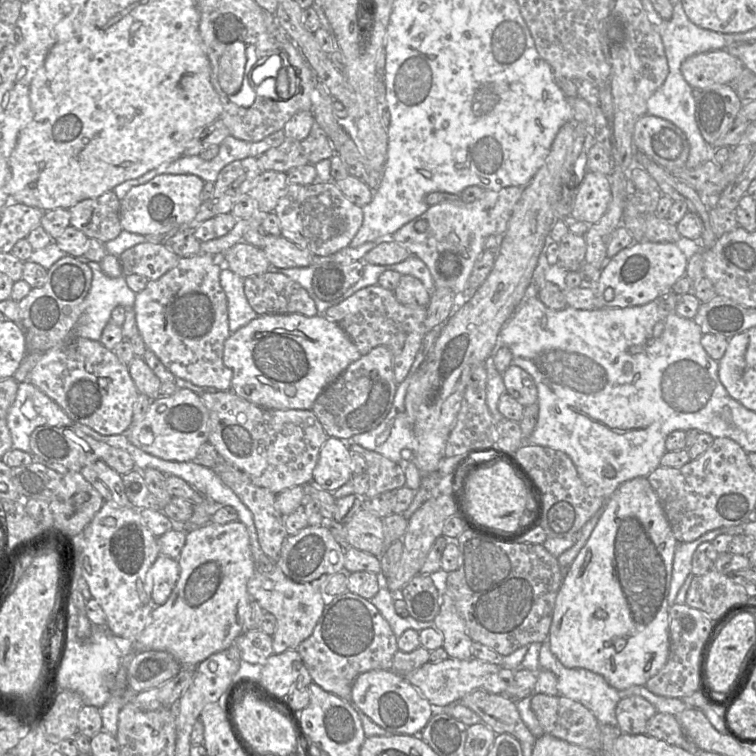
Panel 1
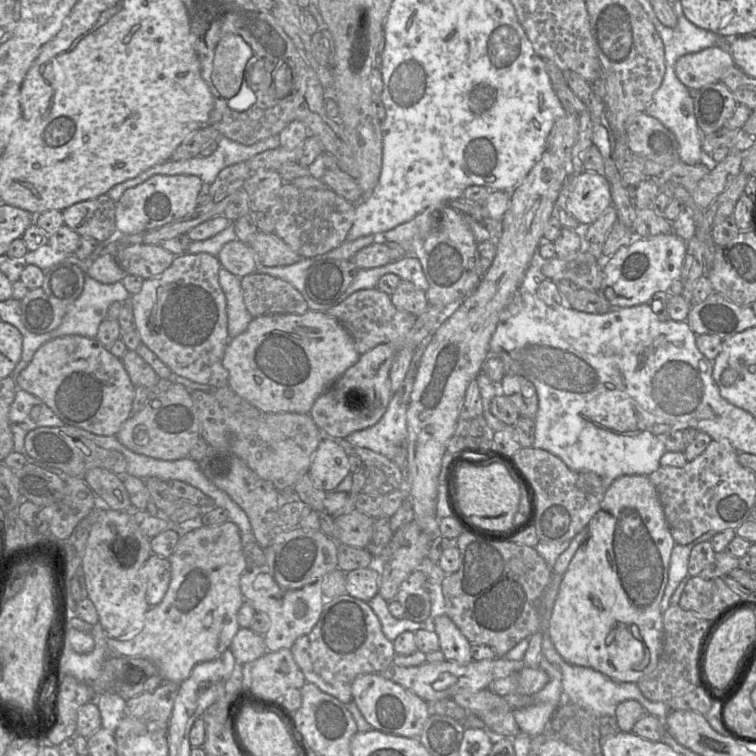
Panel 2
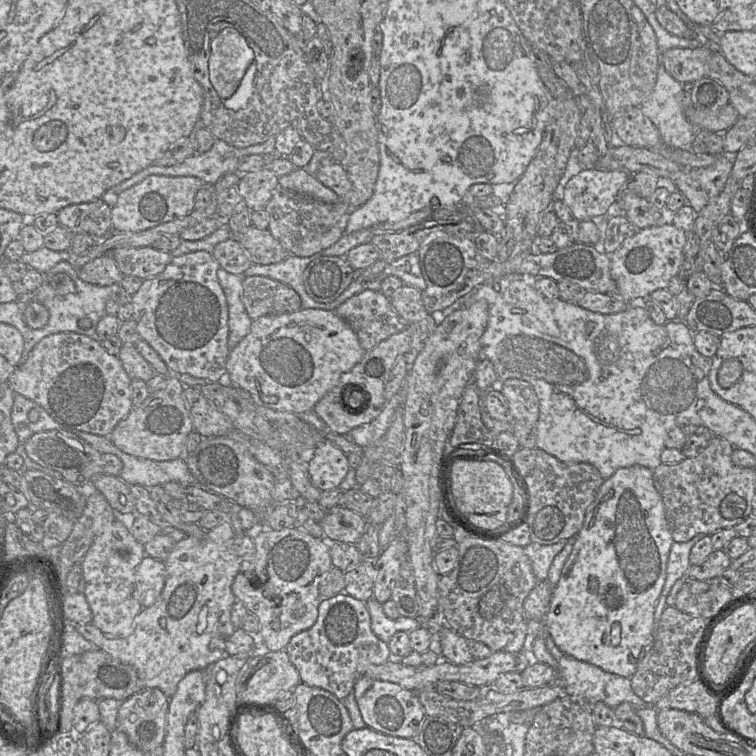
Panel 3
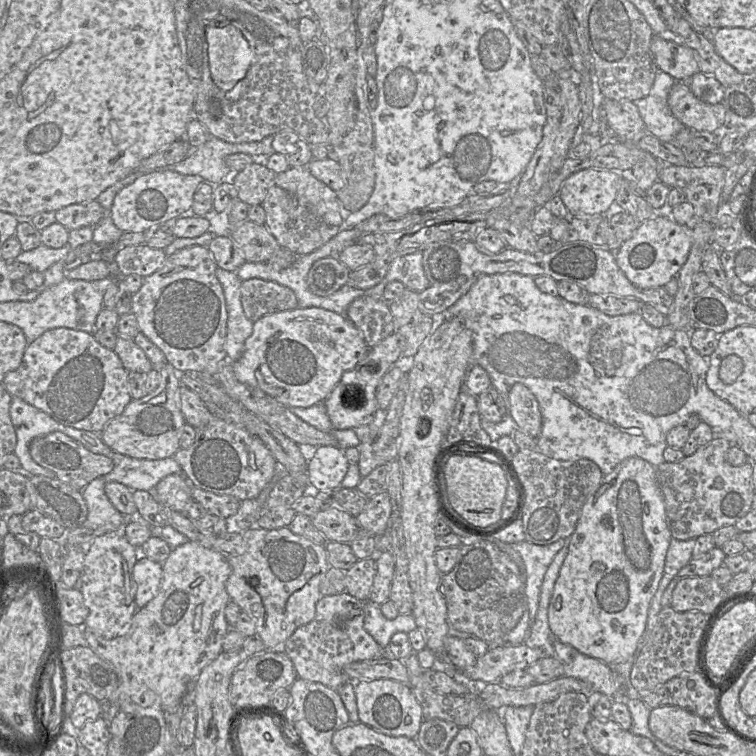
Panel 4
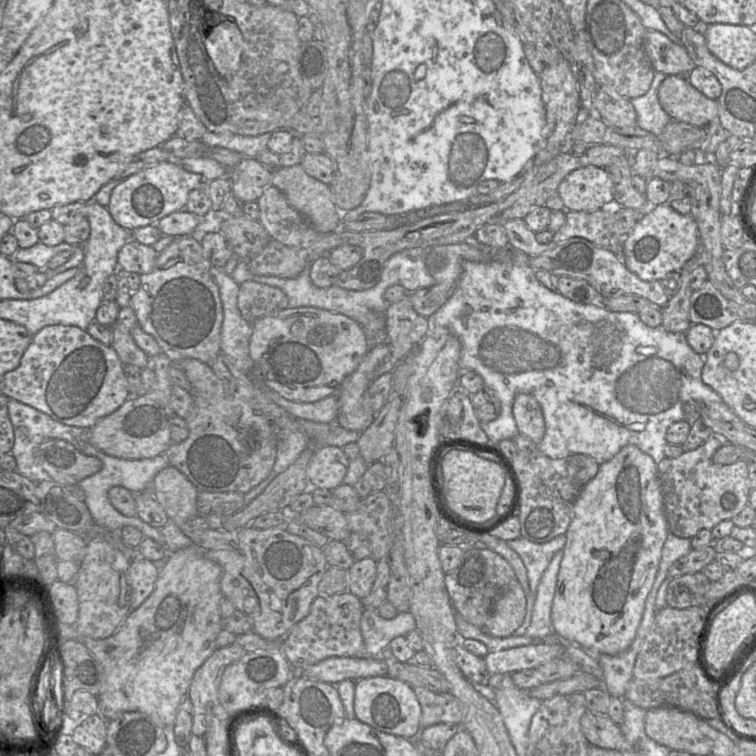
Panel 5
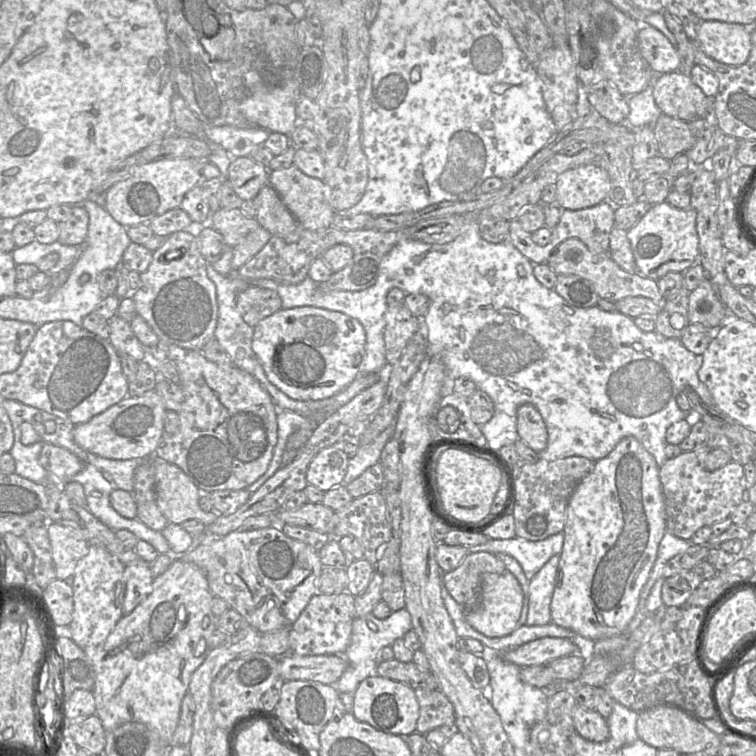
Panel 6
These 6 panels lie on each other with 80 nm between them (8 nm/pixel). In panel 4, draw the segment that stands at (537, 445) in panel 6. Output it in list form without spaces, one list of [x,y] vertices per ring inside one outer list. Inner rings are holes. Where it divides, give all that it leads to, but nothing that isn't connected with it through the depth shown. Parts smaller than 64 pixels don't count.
[[[516,383],[507,394],[509,414],[517,427],[530,436],[537,438],[541,431],[541,412],[538,401],[524,384]]]

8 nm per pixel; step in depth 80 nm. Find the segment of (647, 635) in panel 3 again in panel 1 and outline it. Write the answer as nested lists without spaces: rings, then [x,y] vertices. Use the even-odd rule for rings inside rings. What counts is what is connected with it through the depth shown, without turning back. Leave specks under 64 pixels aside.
[[[636,477],[621,483],[607,498],[606,507],[584,547],[567,569],[557,593],[553,617],[549,629],[550,651],[566,668],[584,668],[604,677],[615,689],[623,690],[631,686],[644,686],[656,675],[667,661],[669,653],[669,603],[668,593],[672,577],[672,565],[677,545],[671,526],[660,504],[659,498],[649,484],[647,477]]]

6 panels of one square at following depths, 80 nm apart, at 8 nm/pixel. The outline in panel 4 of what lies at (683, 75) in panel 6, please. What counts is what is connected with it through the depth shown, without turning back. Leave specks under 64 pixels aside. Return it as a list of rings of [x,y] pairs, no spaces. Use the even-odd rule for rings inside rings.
[[[676,82],[673,85],[668,105],[685,127],[707,132],[720,132],[724,128],[726,111],[722,103],[712,105],[702,102],[693,94],[688,83]]]

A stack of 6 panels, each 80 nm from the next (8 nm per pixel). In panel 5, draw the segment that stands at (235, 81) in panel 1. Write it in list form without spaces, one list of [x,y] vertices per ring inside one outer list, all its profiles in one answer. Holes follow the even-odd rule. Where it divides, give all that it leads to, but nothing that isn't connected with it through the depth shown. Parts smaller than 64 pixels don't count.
[[[225,21],[204,36],[206,51],[218,74],[230,79],[241,65],[243,36],[238,26]]]

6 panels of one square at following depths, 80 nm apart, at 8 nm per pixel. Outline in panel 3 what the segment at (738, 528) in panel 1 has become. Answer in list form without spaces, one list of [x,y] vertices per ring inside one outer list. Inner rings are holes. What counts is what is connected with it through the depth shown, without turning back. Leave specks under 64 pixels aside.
[[[697,534],[687,542],[675,542],[675,541],[673,542],[670,549],[666,567],[665,583],[655,606],[654,611],[655,624],[658,623],[663,610],[667,606],[666,598],[671,588],[679,578],[681,578],[686,574],[690,566],[689,556],[692,547],[705,536],[706,534]]]

